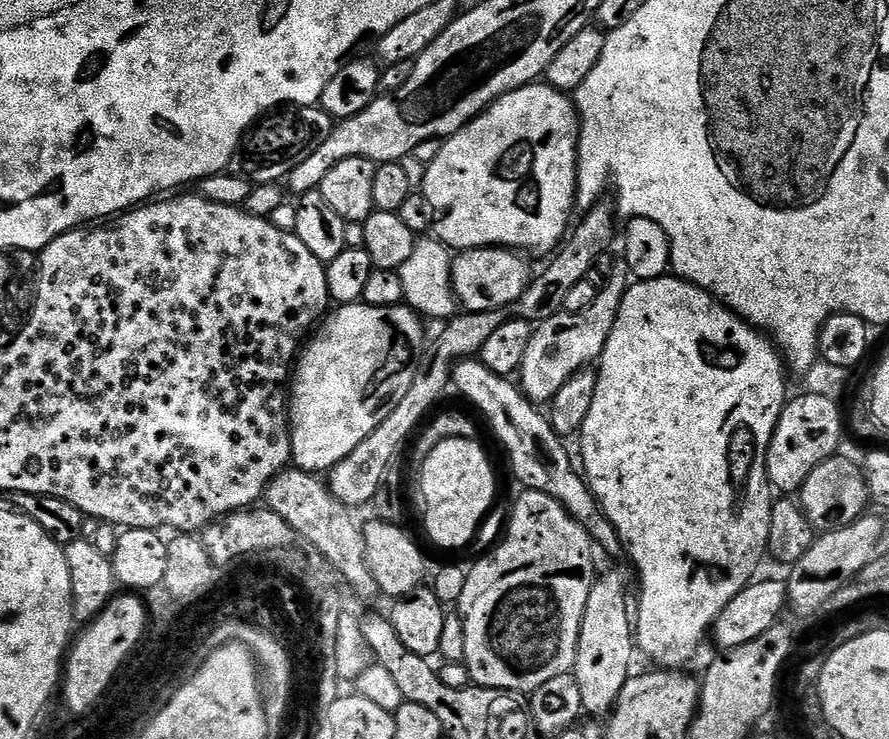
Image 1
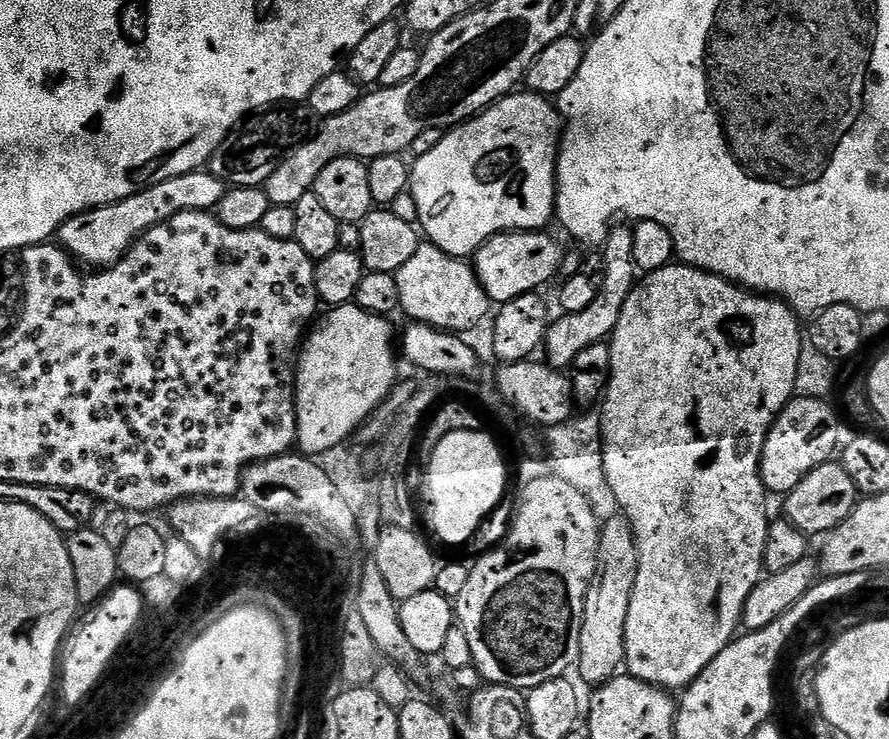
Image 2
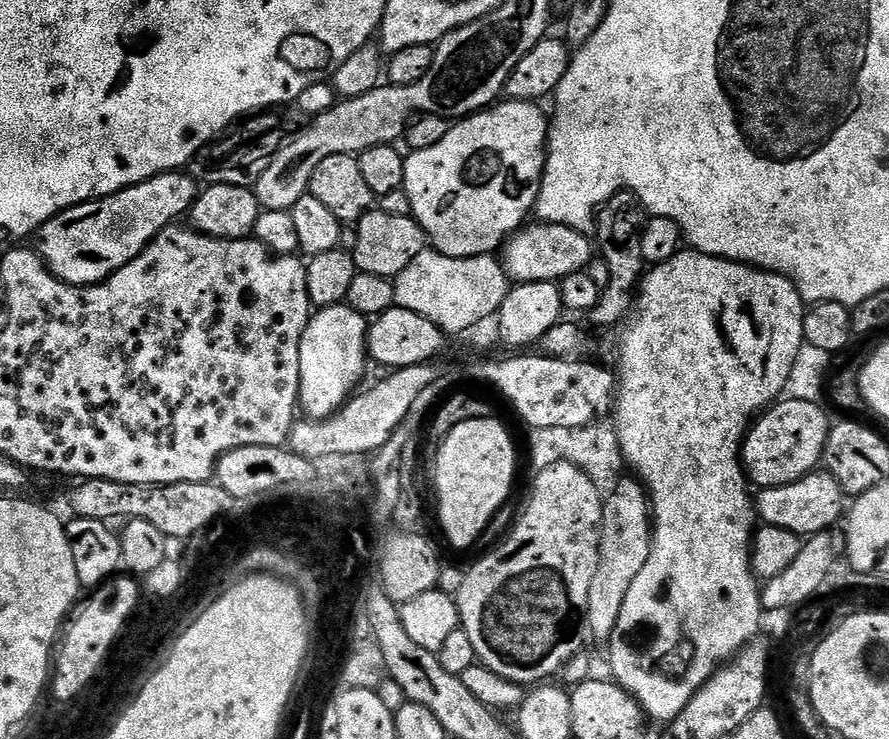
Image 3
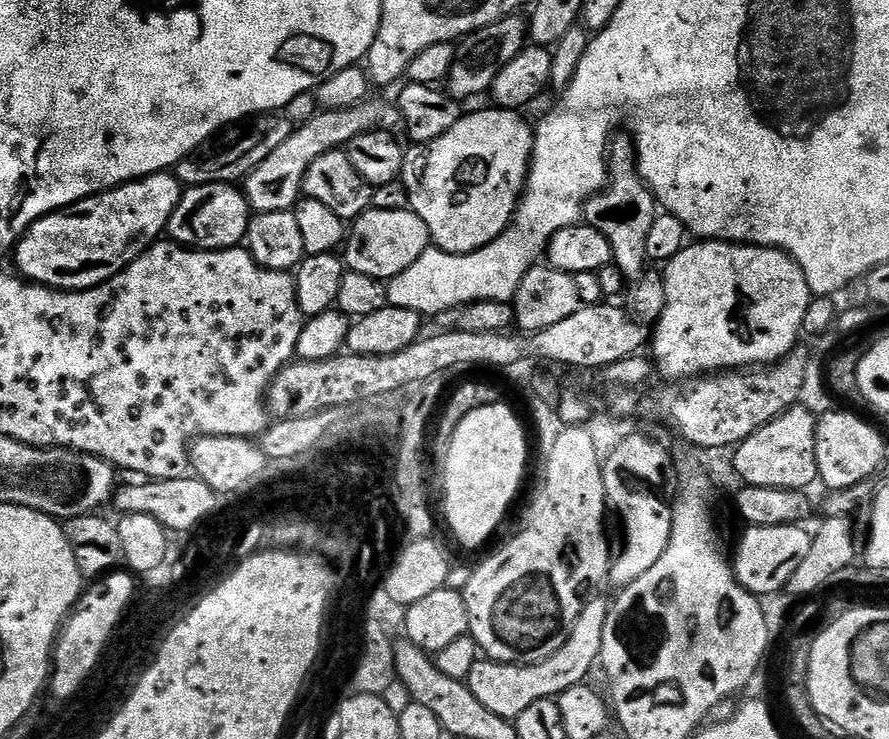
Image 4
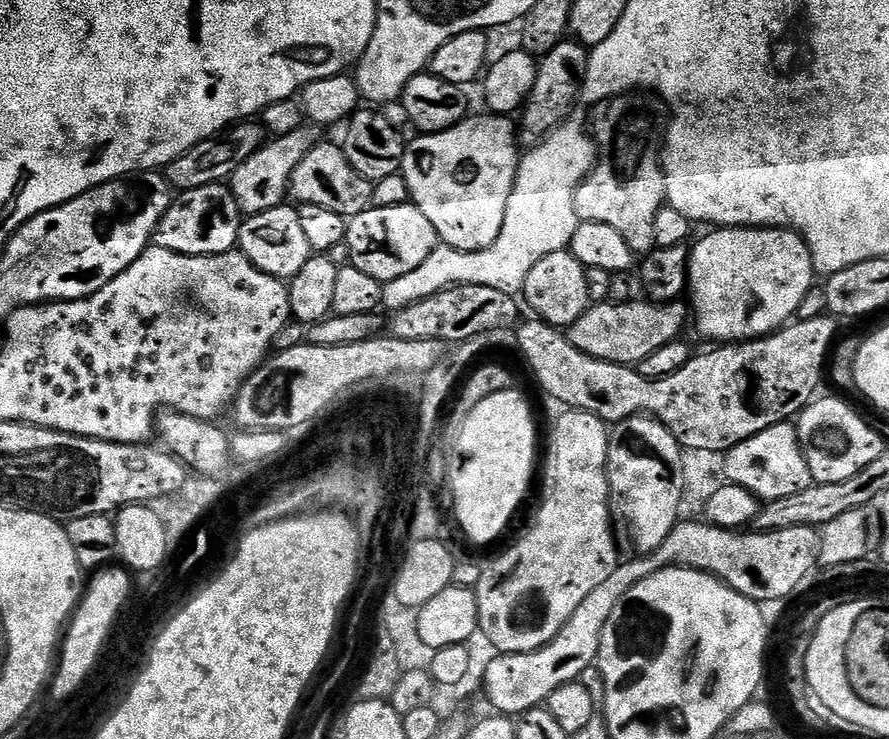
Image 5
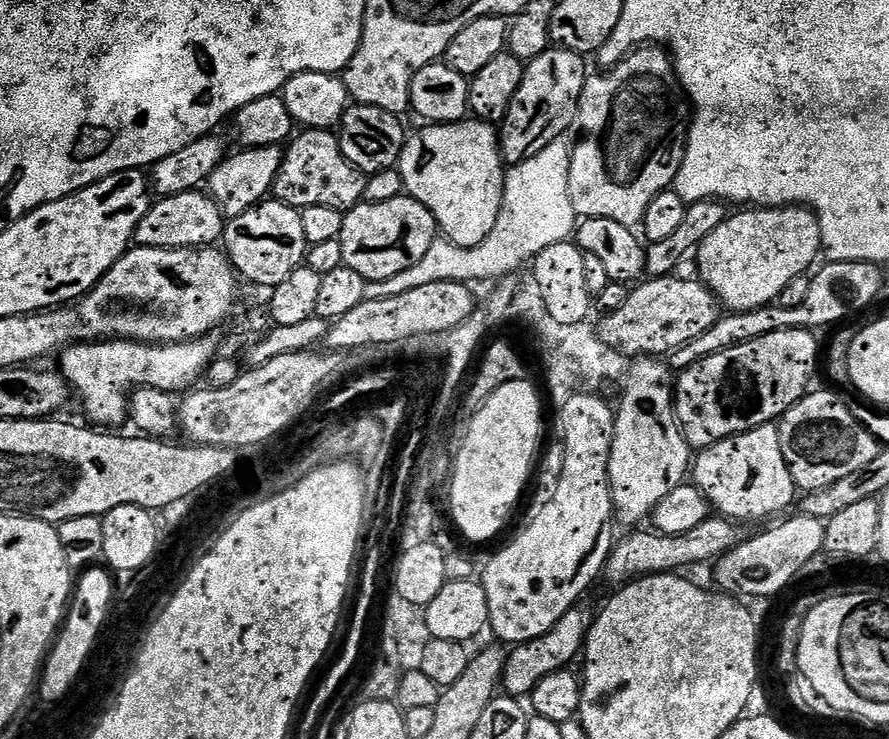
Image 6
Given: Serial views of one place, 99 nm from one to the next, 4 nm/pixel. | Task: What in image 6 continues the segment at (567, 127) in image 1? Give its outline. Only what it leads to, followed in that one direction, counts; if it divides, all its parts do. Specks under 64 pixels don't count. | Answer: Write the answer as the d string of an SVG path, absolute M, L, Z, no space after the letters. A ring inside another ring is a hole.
M465 118L459 124L433 124L431 127L424 126L421 132L416 132L407 137L404 141L404 149L400 155L400 163L398 165L402 178L404 179L404 190L412 199L422 202L422 206L426 206L426 210L430 210L430 214L436 220L437 229L452 243L462 246L463 248L473 248L478 246L490 234L490 230L494 230L494 226L500 217L500 205L504 203L504 178L506 175L506 165L504 158L500 154L500 141L498 132L495 127L491 128L491 123L477 120L475 118Z

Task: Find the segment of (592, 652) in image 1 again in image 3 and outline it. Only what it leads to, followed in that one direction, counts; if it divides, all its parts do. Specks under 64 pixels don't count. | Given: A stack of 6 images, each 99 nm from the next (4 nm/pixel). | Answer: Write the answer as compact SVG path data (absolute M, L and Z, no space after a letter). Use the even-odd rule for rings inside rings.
M621 478L612 494L604 500L604 513L600 523L600 557L598 571L594 573L594 582L590 582L590 598L586 613L586 628L600 639L607 641L618 622L618 614L622 614L622 602L626 602L626 593L634 586L634 578L638 578L642 566L646 566L646 558L652 553L652 505L643 484L635 478Z

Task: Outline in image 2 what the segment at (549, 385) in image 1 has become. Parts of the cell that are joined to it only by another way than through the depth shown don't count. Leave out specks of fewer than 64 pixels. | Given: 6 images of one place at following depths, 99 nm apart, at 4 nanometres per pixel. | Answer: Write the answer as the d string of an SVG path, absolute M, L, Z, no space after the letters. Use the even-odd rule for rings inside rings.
M627 223L624 224L618 225L617 228L609 227L607 229L602 245L602 255L606 261L606 267L602 273L604 281L602 279L599 281L594 302L590 302L590 306L586 310L582 310L578 314L561 315L559 317L561 320L553 319L548 325L548 335L544 337L542 348L545 353L548 351L547 363L557 370L567 369L574 362L574 358L578 358L578 354L582 354L582 350L586 350L586 346L599 344L611 337L612 331L618 326L622 306L626 306L626 298L638 283L638 269L634 262L634 234L632 228Z

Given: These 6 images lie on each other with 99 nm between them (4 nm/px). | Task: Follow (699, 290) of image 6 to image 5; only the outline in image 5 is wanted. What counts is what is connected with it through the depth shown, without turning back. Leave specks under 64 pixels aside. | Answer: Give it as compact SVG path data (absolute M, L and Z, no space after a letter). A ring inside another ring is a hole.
M629 302L626 304L592 304L574 322L572 327L567 329L568 341L582 354L590 354L599 360L614 362L615 364L627 364L638 366L654 350L662 350L662 346L673 344L681 339L680 331L684 323L689 323L690 312L683 303L673 302L670 304L653 304L651 302Z

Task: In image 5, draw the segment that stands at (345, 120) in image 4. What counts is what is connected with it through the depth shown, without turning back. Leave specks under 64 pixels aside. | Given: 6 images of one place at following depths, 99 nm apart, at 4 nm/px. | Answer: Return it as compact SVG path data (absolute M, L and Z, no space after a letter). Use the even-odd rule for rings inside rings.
M301 126L297 132L269 139L258 151L250 154L238 170L234 170L230 177L230 189L245 217L262 214L285 203L292 171L312 147L321 143L320 132L321 129L316 126Z

